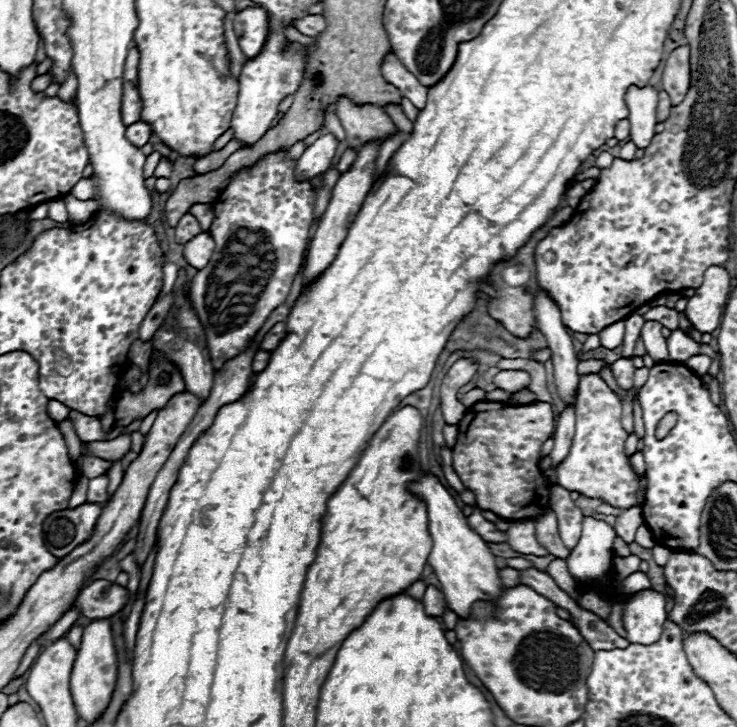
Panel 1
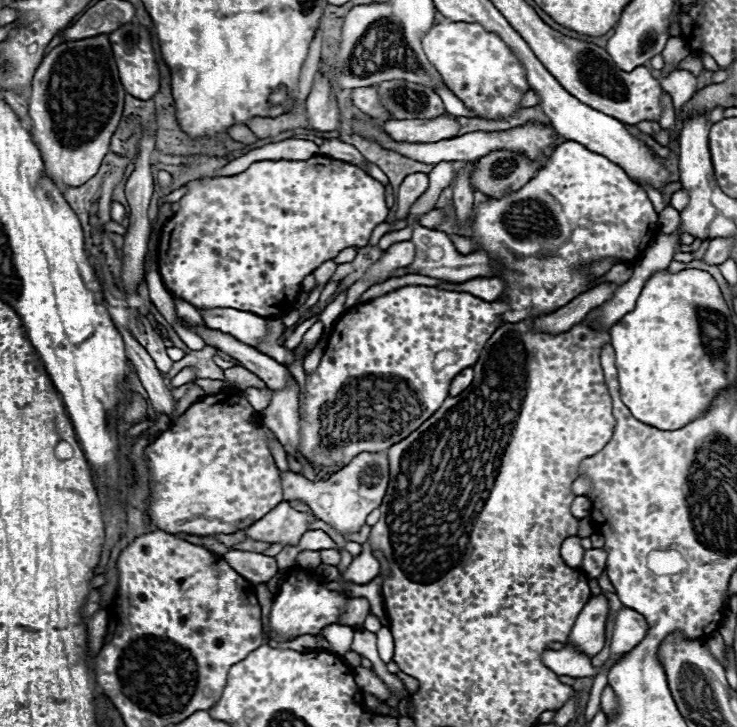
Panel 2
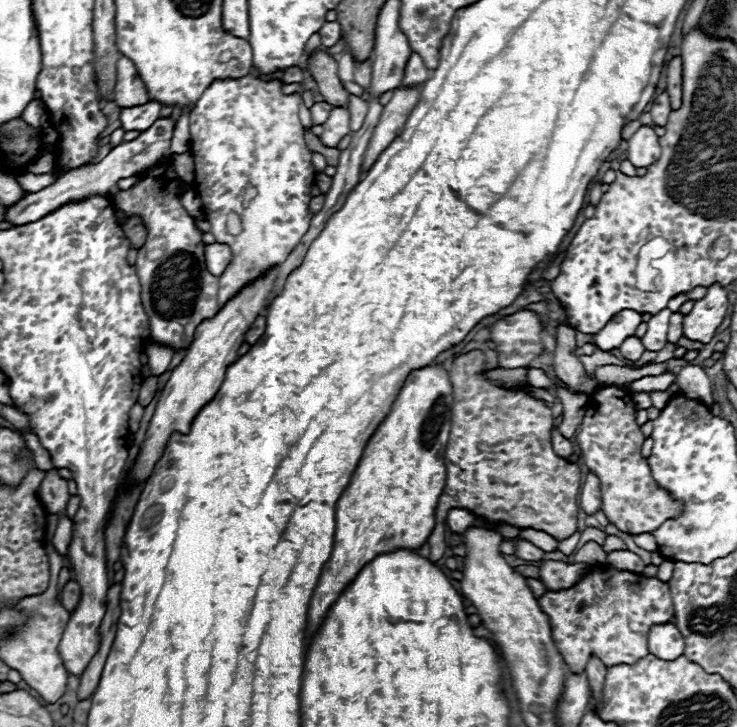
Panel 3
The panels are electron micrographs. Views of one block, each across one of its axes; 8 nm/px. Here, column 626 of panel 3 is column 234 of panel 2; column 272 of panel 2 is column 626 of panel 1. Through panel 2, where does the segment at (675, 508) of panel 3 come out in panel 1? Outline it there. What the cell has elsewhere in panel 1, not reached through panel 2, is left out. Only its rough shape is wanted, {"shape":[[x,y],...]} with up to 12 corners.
{"shape":[[580,376],[558,484],[638,506],[620,398]]}

